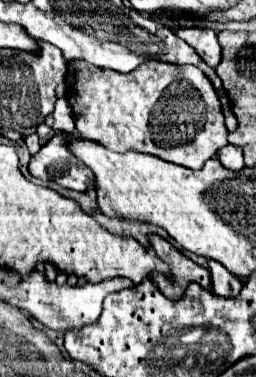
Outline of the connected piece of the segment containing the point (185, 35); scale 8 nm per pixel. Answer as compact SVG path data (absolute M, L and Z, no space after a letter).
M178 28L174 32L182 40L186 40L208 66L216 68L216 64L220 62L220 44L216 40L214 30L208 30L208 28Z

